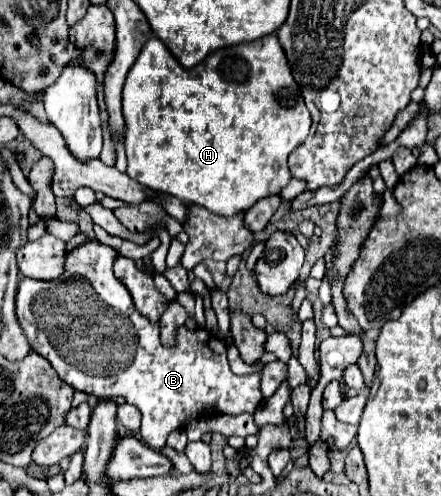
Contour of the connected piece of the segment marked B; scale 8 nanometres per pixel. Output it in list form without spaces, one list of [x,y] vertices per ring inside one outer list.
[[[97,240],[83,242],[81,246],[67,252],[63,276],[59,280],[33,280],[23,278],[17,288],[17,318],[29,340],[31,350],[49,360],[57,370],[59,378],[71,388],[95,396],[97,400],[113,400],[123,396],[127,404],[141,412],[141,436],[147,446],[161,448],[169,432],[183,430],[191,418],[201,414],[255,414],[257,406],[263,404],[259,388],[261,374],[235,376],[227,362],[227,346],[209,334],[205,328],[189,330],[185,324],[177,330],[173,346],[163,346],[159,324],[151,324],[135,308],[131,294],[125,284],[113,274],[113,262],[119,252]]]

